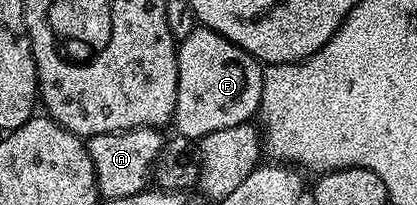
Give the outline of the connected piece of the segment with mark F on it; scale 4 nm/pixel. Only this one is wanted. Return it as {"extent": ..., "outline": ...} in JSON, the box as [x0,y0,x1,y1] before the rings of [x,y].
{"extent":[173,27,264,143],"outline":[[[196,27],[177,45],[177,107],[173,129],[192,143],[213,131],[246,125],[263,102],[264,66],[217,31]]]}

